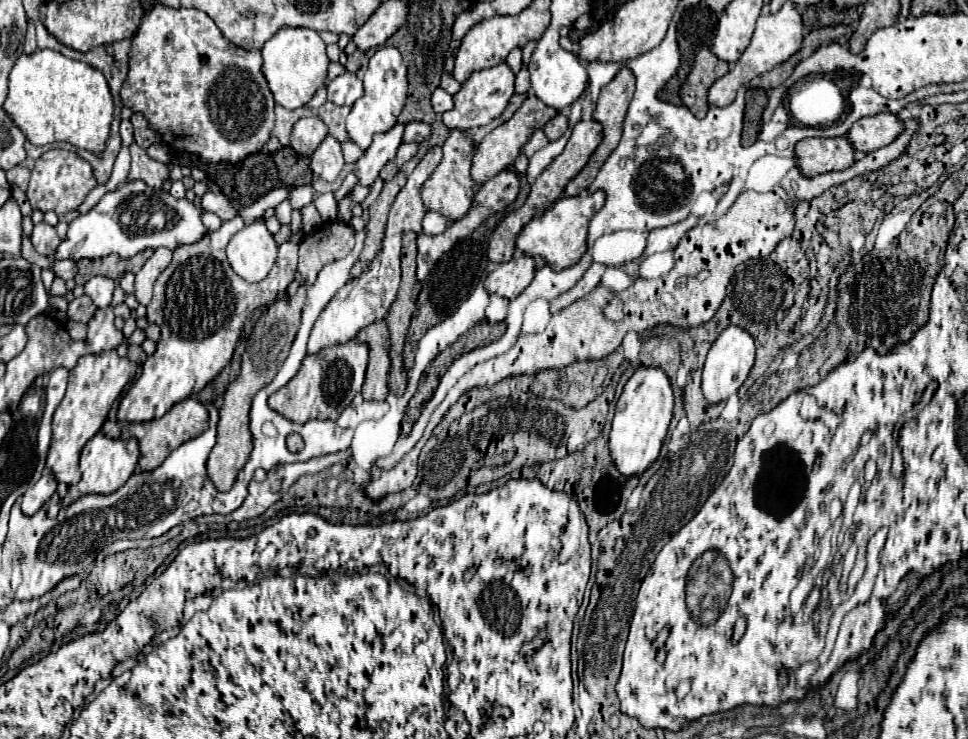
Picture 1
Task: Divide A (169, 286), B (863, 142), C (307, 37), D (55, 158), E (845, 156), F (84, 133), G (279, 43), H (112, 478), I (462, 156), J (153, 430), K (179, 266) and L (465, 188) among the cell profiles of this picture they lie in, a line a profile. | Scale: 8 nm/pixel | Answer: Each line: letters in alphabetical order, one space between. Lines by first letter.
A K
B
C G
D
E
F
H
I L
J

